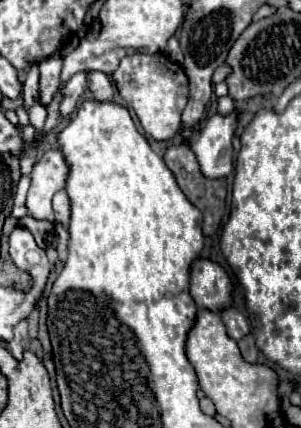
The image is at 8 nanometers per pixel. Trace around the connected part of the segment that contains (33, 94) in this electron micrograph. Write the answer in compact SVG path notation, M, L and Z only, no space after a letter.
M37 63L31 65L25 85L23 85L23 107L29 111L39 99L39 71L37 71Z

